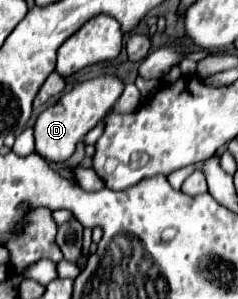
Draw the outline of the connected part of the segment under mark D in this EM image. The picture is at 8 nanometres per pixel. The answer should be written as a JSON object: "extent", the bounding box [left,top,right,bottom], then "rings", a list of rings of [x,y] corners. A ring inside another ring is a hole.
{"extent":[34,75,124,163],"rings":[[[104,75],[104,77],[82,81],[72,91],[64,93],[58,99],[58,103],[44,109],[36,119],[36,125],[34,125],[36,153],[50,163],[62,163],[68,157],[72,157],[76,143],[82,141],[82,137],[100,123],[100,119],[114,107],[122,91],[124,91],[124,83],[120,77]]]}

